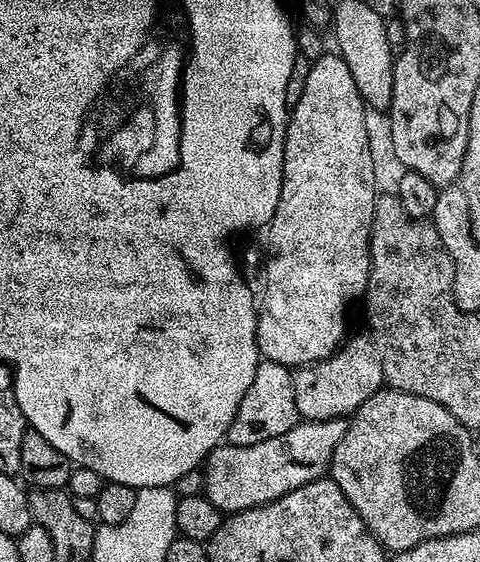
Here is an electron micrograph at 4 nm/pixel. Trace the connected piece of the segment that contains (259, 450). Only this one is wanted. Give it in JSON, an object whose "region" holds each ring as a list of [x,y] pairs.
{"region":[[[348,418],[324,421],[300,420],[285,435],[265,439],[252,445],[220,443],[203,462],[203,493],[225,515],[240,513],[258,505],[281,499],[305,483],[313,483],[331,468],[333,451],[345,435]]]}

